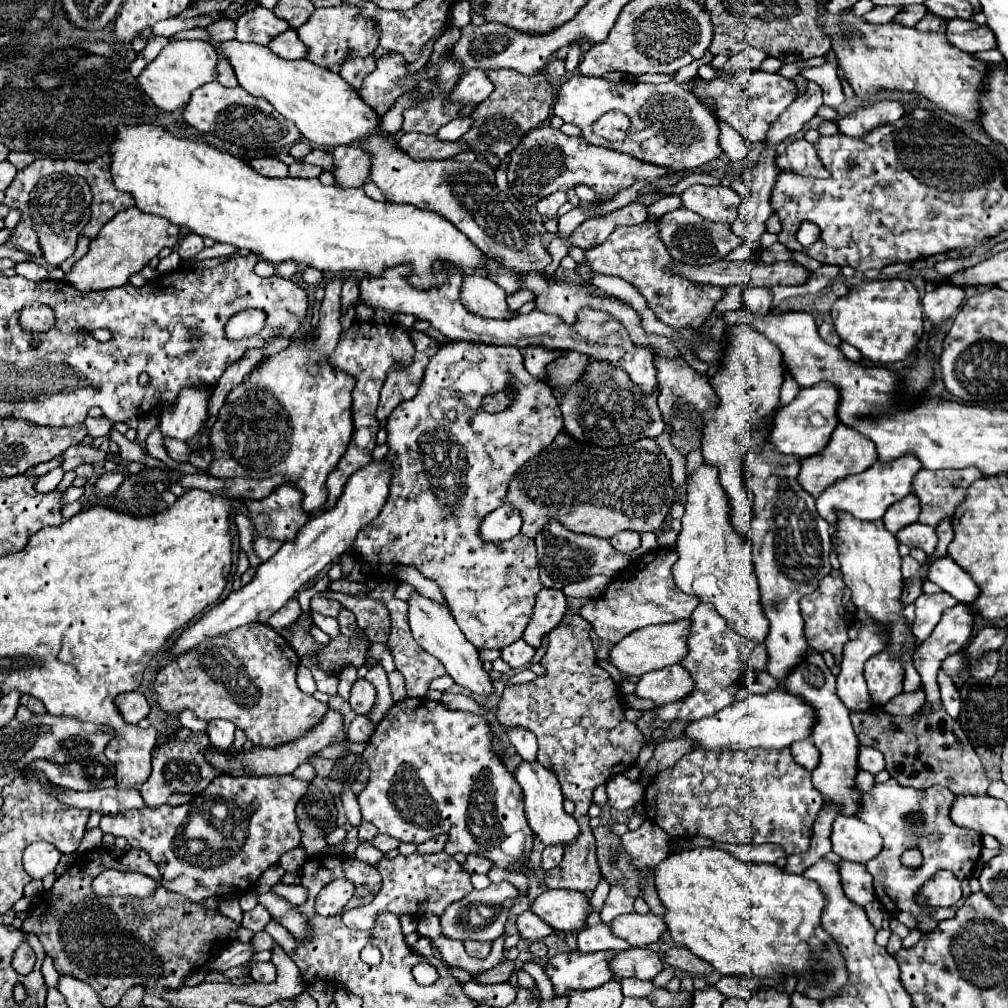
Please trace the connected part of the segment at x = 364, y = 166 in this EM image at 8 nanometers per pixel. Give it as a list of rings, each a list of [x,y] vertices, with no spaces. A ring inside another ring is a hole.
[[[357,142],[357,144],[351,144],[351,146],[337,146],[333,150],[333,160],[335,160],[335,180],[339,186],[363,186],[367,176],[369,176],[369,166],[371,166],[371,154]]]

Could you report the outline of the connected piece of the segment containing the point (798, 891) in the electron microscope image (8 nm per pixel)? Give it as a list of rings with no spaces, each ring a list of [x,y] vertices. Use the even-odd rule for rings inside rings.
[[[693,848],[693,850],[681,850],[681,852],[673,852],[667,860],[663,860],[657,868],[657,876],[655,876],[655,888],[659,898],[663,900],[663,904],[667,906],[667,914],[665,914],[665,924],[671,932],[671,938],[677,944],[687,946],[695,956],[707,960],[709,964],[713,964],[713,968],[723,974],[723,976],[755,976],[759,980],[763,978],[773,978],[773,980],[783,980],[789,976],[797,976],[797,992],[813,998],[817,1002],[823,1002],[825,998],[833,998],[839,994],[839,990],[849,982],[849,972],[847,972],[847,964],[845,958],[841,956],[841,950],[837,946],[837,942],[833,940],[831,934],[827,934],[823,930],[821,924],[821,912],[825,908],[825,894],[821,892],[819,884],[805,878],[805,876],[797,876],[797,874],[787,874],[783,872],[779,866],[775,864],[745,864],[739,862],[737,858],[729,856],[729,852],[717,850],[717,848]]]

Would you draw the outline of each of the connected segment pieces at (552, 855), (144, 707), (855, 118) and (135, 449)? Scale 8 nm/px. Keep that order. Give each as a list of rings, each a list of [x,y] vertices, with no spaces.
[[[555,844],[555,846],[545,846],[543,850],[543,870],[551,870],[555,868],[563,858],[563,846]]]
[[[123,692],[115,698],[115,706],[127,724],[137,724],[149,714],[149,704],[139,692]]]
[[[877,102],[869,108],[857,110],[853,114],[847,114],[837,122],[839,132],[851,138],[863,138],[871,130],[891,124],[903,116],[903,106],[899,102]]]
[[[115,428],[109,432],[109,440],[113,440],[113,442],[119,444],[121,452],[123,452],[123,458],[125,458],[127,462],[141,462],[141,464],[145,464],[145,466],[151,466],[151,462],[157,462],[155,458],[151,458],[151,456],[147,454],[147,450],[143,450],[137,442],[129,442],[129,440],[127,440],[123,434],[119,434]]]

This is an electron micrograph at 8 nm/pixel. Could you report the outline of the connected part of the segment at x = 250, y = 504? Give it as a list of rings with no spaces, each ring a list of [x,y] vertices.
[[[289,484],[277,486],[261,500],[243,500],[243,504],[247,506],[257,536],[269,540],[293,542],[305,520],[309,520],[309,514],[301,512],[301,492]]]

